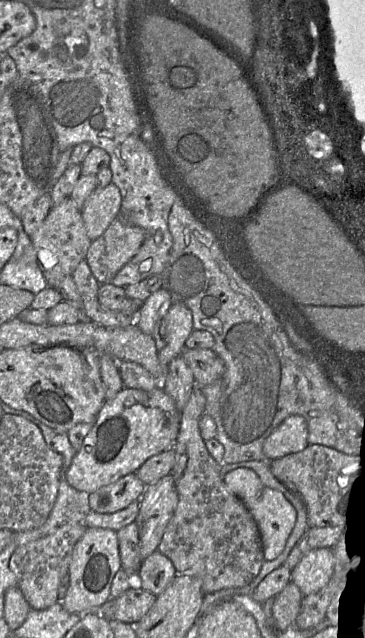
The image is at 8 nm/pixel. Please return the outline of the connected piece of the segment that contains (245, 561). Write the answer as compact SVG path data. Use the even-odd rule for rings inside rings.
M196 384L190 398L181 410L179 433L174 443L176 463L173 470L178 504L169 522L158 550L168 557L178 574L186 574L200 579L204 594L223 589L246 586L258 575L264 562L263 545L259 527L246 505L231 493L223 481L222 463L218 463L208 452L200 432L200 420L204 414L206 398L201 387Z

